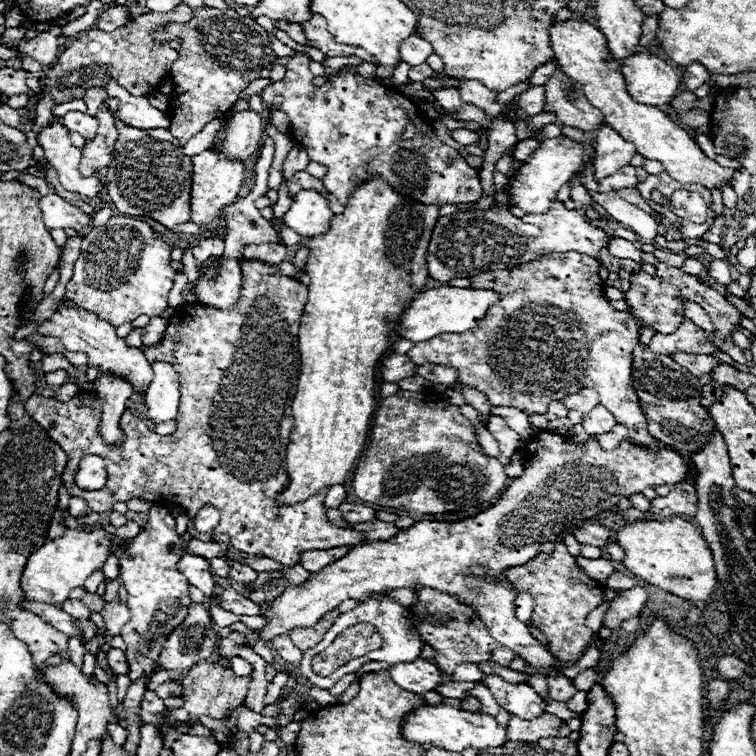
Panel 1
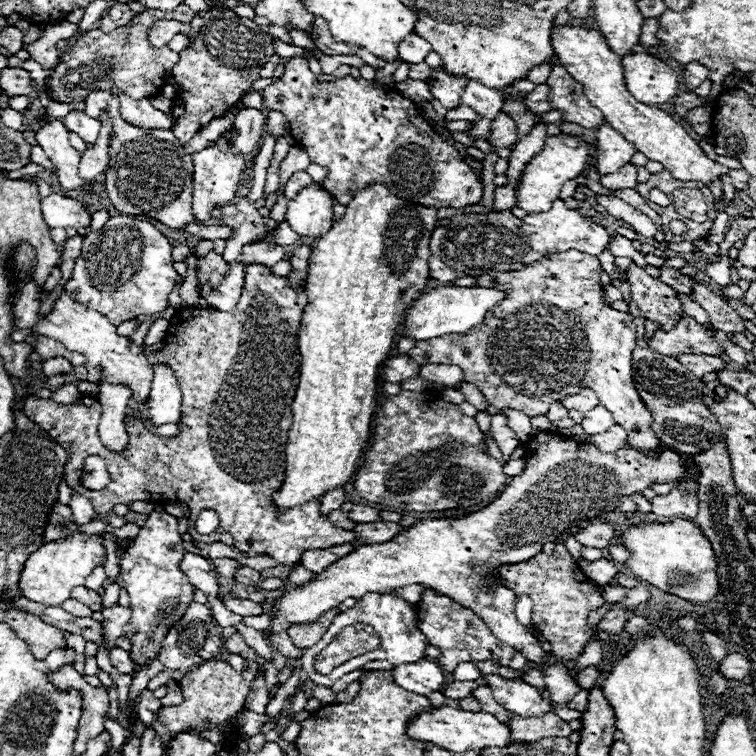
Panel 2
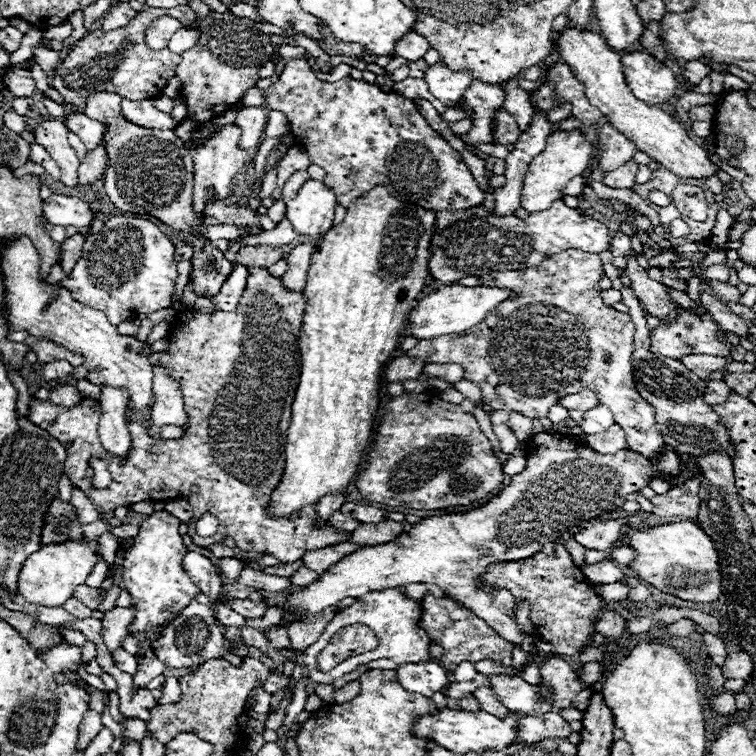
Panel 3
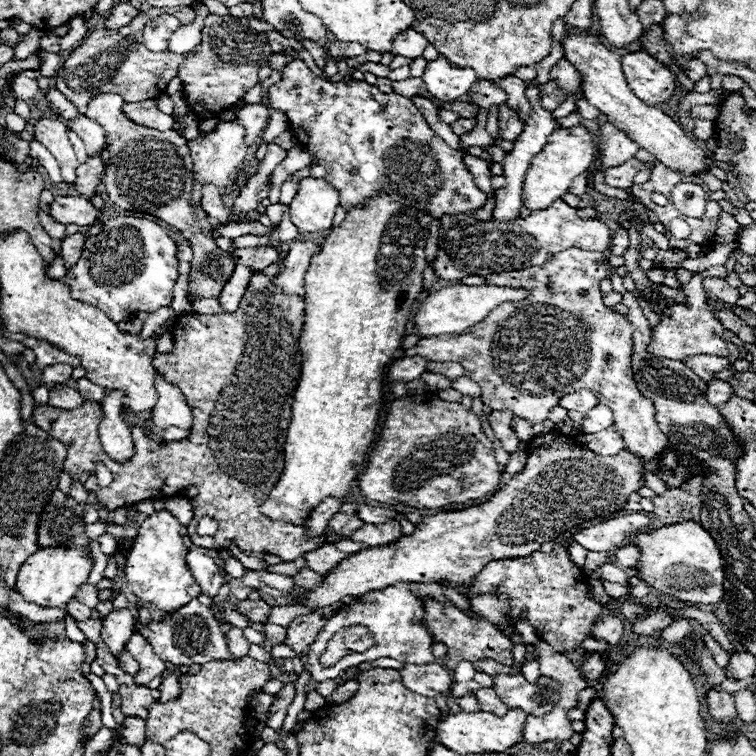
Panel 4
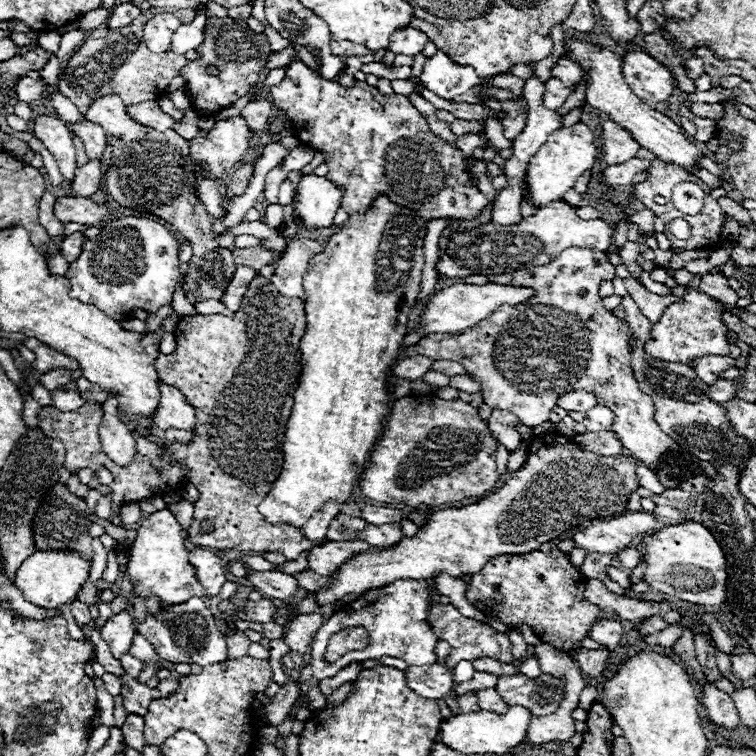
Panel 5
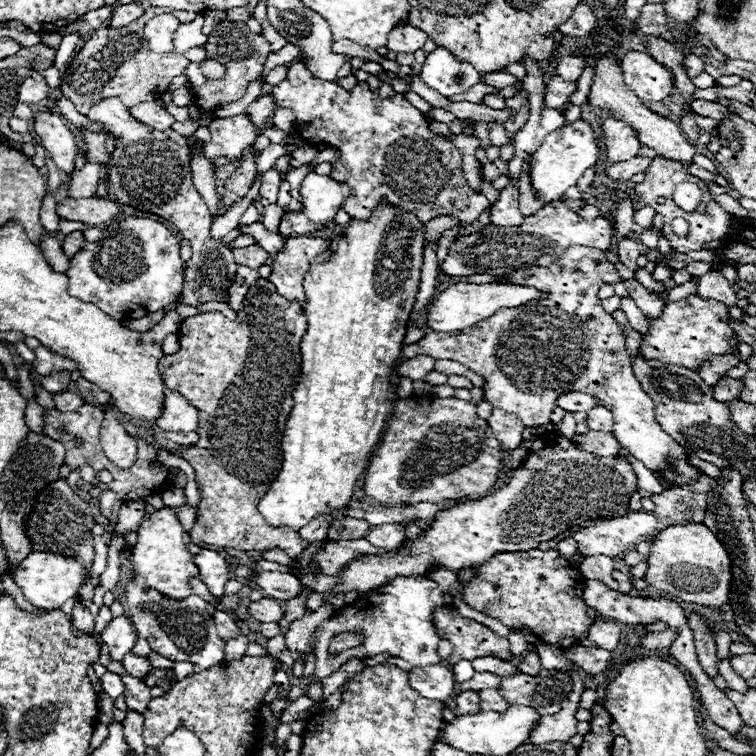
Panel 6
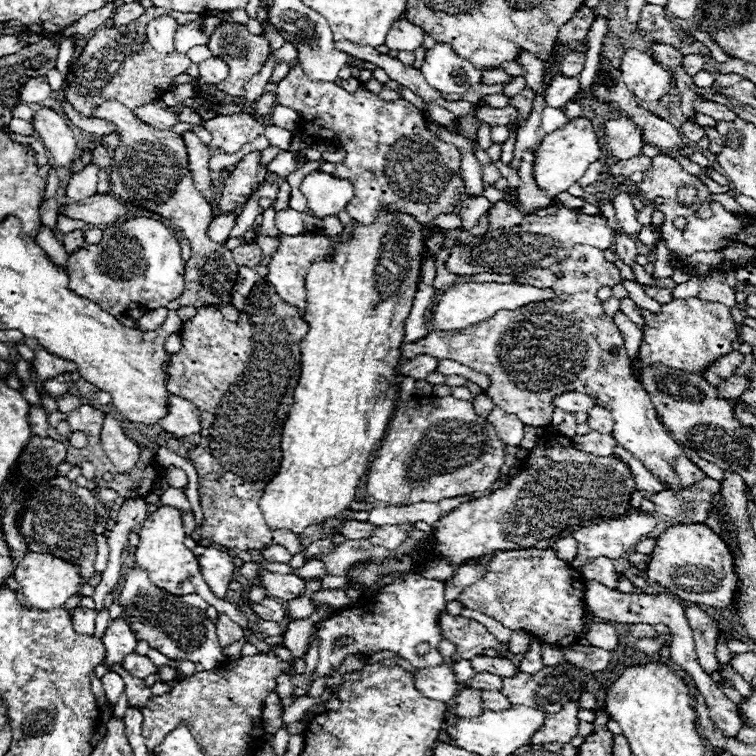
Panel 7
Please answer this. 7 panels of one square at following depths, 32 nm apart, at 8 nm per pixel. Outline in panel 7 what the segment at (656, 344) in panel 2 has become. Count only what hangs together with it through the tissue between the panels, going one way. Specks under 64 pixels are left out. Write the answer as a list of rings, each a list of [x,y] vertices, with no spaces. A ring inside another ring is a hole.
[[[686,298],[686,300],[674,300],[668,304],[662,304],[660,312],[652,314],[648,310],[640,310],[644,318],[644,340],[638,350],[638,360],[644,366],[662,364],[666,368],[678,368],[690,374],[704,374],[706,368],[710,368],[718,358],[732,352],[732,342],[738,338],[736,322],[730,316],[730,310],[720,302],[702,302],[698,298]]]

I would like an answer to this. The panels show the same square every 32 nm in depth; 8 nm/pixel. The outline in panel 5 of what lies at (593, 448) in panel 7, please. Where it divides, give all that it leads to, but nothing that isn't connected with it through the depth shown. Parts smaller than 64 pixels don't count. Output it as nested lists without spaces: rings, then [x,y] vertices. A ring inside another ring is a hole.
[[[598,432],[598,434],[576,434],[572,438],[580,450],[594,452],[598,456],[616,456],[622,450],[620,440],[614,432]]]

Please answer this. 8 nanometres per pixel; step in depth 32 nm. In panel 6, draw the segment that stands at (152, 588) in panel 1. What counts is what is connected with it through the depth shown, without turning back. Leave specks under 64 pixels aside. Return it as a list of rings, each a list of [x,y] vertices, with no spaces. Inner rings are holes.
[[[160,508],[152,512],[146,520],[142,520],[138,530],[138,544],[132,552],[132,570],[146,576],[148,584],[160,590],[170,598],[186,598],[190,594],[198,594],[206,602],[214,602],[214,596],[208,592],[206,584],[200,578],[198,566],[192,560],[190,550],[184,546],[184,530],[174,512],[174,508]]]

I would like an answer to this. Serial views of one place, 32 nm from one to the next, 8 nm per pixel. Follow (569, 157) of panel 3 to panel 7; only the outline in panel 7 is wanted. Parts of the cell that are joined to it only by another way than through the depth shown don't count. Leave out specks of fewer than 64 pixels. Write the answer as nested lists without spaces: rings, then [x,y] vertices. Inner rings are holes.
[[[578,116],[574,120],[570,120],[566,126],[546,134],[546,138],[542,140],[540,148],[536,150],[536,162],[534,162],[534,178],[538,182],[540,188],[544,188],[552,198],[562,192],[568,190],[576,180],[580,180],[586,172],[586,168],[600,160],[602,152],[598,146],[598,138],[594,132],[594,126],[588,118]]]

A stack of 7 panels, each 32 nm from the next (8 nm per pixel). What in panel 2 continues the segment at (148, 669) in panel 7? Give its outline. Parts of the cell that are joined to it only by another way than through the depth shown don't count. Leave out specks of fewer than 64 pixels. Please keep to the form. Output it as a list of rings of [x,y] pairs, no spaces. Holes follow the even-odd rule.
[[[114,648],[110,652],[110,658],[112,658],[112,664],[120,670],[120,672],[126,672],[126,674],[132,674],[134,672],[134,662],[132,658],[128,656],[128,652],[124,652],[122,648]]]

